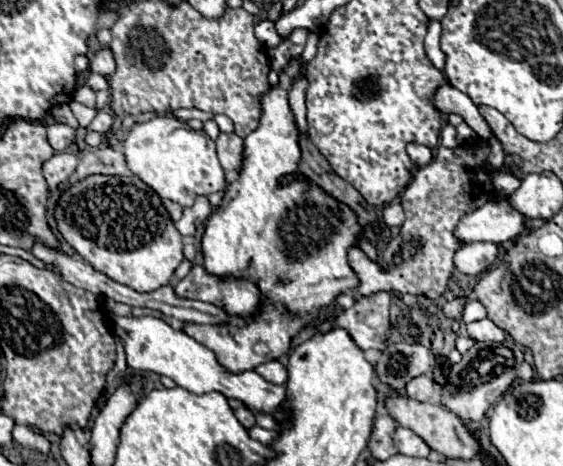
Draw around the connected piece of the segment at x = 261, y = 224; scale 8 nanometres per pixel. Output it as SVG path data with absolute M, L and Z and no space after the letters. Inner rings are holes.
M292 58L280 74L280 84L260 98L260 126L244 138L246 148L240 178L226 188L226 196L220 208L210 214L202 236L204 266L210 274L250 278L264 294L262 312L254 320L234 316L230 324L222 326L184 326L184 332L208 346L230 372L254 370L258 364L286 354L292 338L318 316L320 308L358 284L356 274L346 262L348 248L356 244L356 236L362 232L354 212L322 192L320 186L296 174L300 146L298 128L288 104L288 90L298 72L302 72L302 62L300 58ZM284 174L296 174L298 182L282 188L278 178ZM258 342L266 344L270 352L256 354L254 346Z

